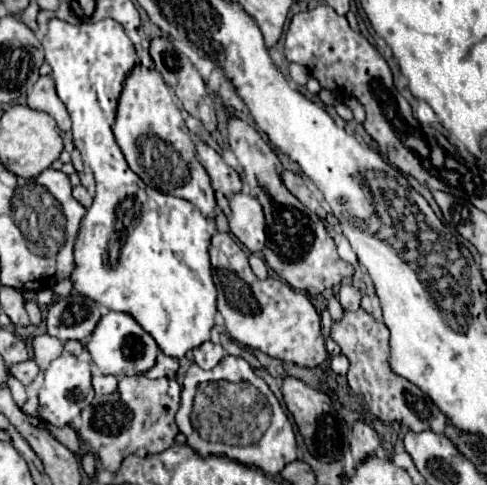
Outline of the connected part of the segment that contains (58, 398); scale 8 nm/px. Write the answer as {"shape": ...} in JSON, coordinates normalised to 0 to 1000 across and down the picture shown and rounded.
{"shape":[[[127,728],[90,765],[90,781],[78,802],[78,856],[111,880],[136,880],[177,835],[189,831],[189,823],[193,802],[185,790],[185,753],[177,744],[160,744],[144,728]]]}

